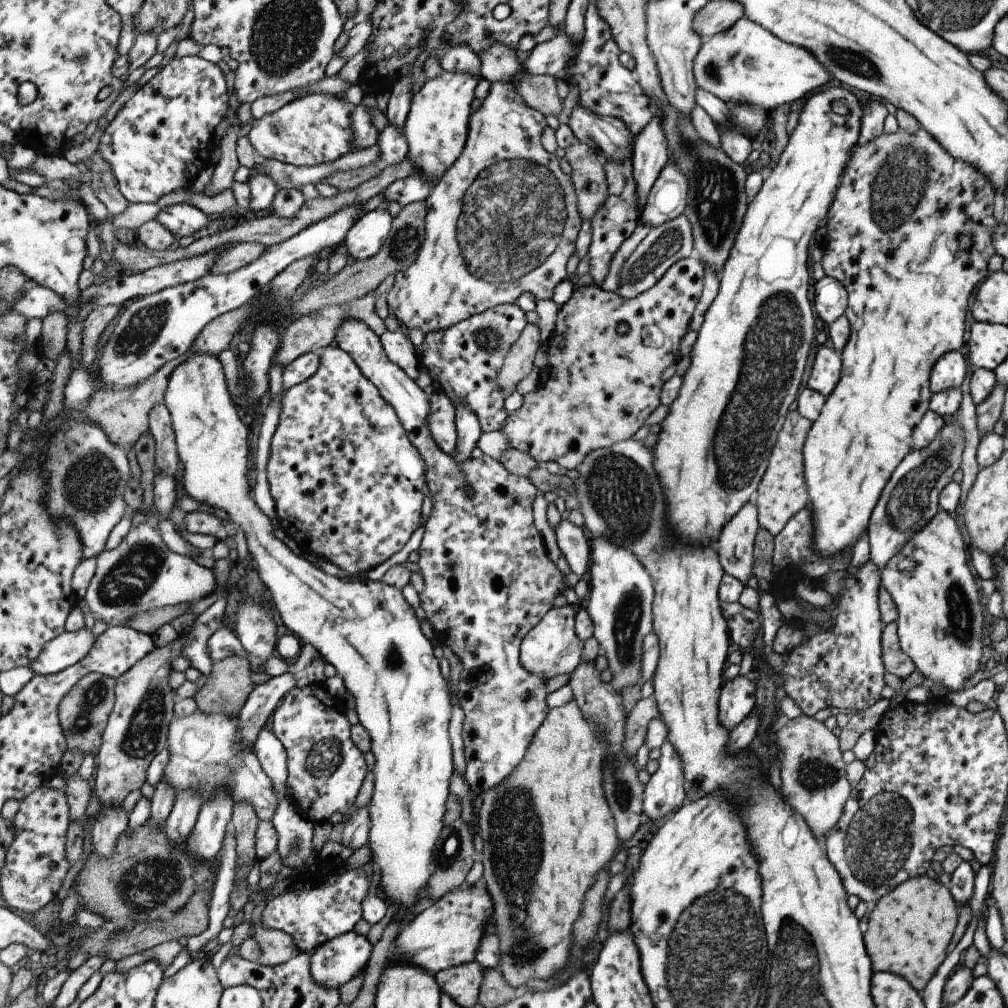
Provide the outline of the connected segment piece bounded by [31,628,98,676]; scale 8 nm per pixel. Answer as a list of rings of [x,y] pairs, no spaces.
[[[83,628],[79,632],[66,631],[55,641],[49,642],[41,656],[31,664],[35,676],[53,676],[81,662],[91,648],[95,646],[98,637]]]

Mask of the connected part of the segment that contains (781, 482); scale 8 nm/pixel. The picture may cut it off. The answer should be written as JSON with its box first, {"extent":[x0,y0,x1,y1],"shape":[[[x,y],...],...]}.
{"extent":[752,410,812,537],"shape":[[[797,410],[788,411],[768,456],[768,465],[752,498],[758,510],[756,516],[758,526],[770,532],[773,537],[798,510],[808,503],[802,465],[802,446],[811,425],[812,422],[803,418]]]}

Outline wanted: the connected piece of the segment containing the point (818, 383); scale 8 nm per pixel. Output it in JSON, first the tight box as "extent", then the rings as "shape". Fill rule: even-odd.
{"extent":[807,345,841,398],"shape":[[[819,345],[813,356],[811,373],[807,380],[807,387],[820,392],[825,398],[833,390],[833,386],[839,380],[839,368],[841,360],[835,349],[825,345]]]}

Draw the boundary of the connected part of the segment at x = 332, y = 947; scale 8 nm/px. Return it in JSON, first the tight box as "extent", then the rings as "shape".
{"extent":[312,931,373,988],"shape":[[[354,931],[335,938],[312,954],[313,978],[325,988],[341,988],[366,971],[373,948],[367,936]]]}

